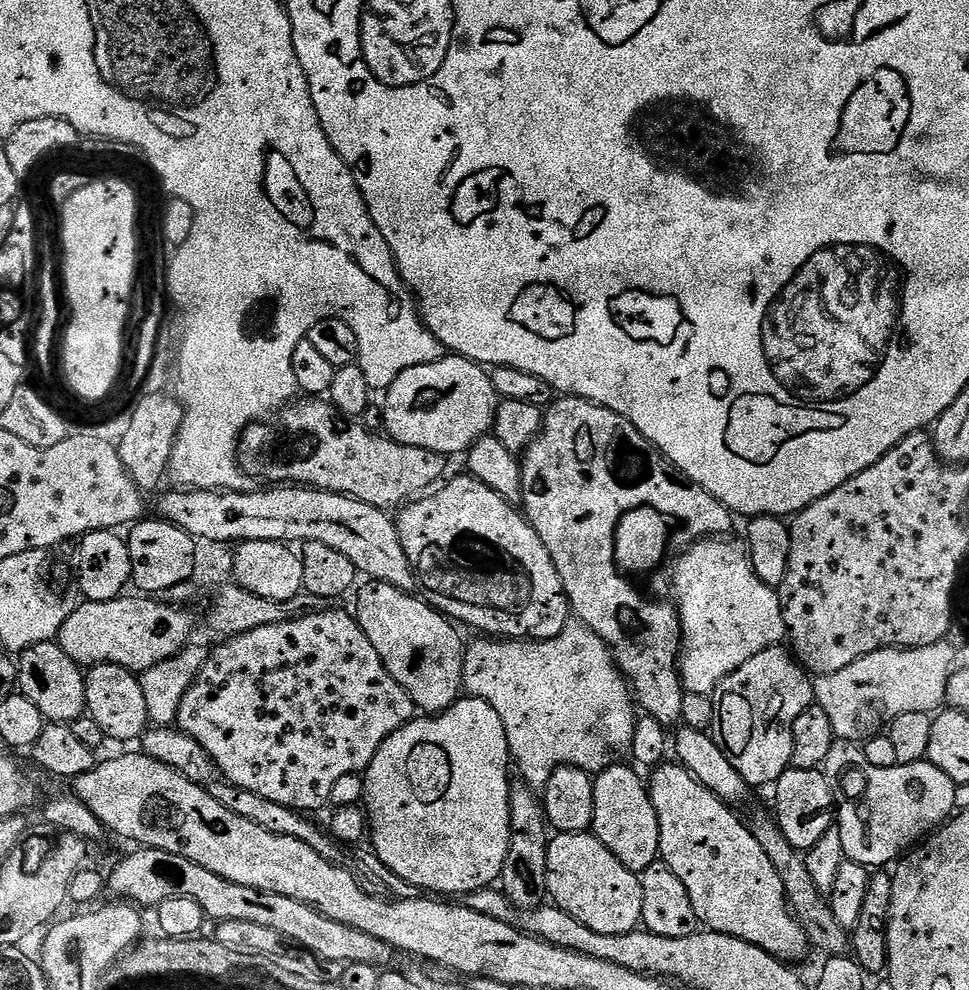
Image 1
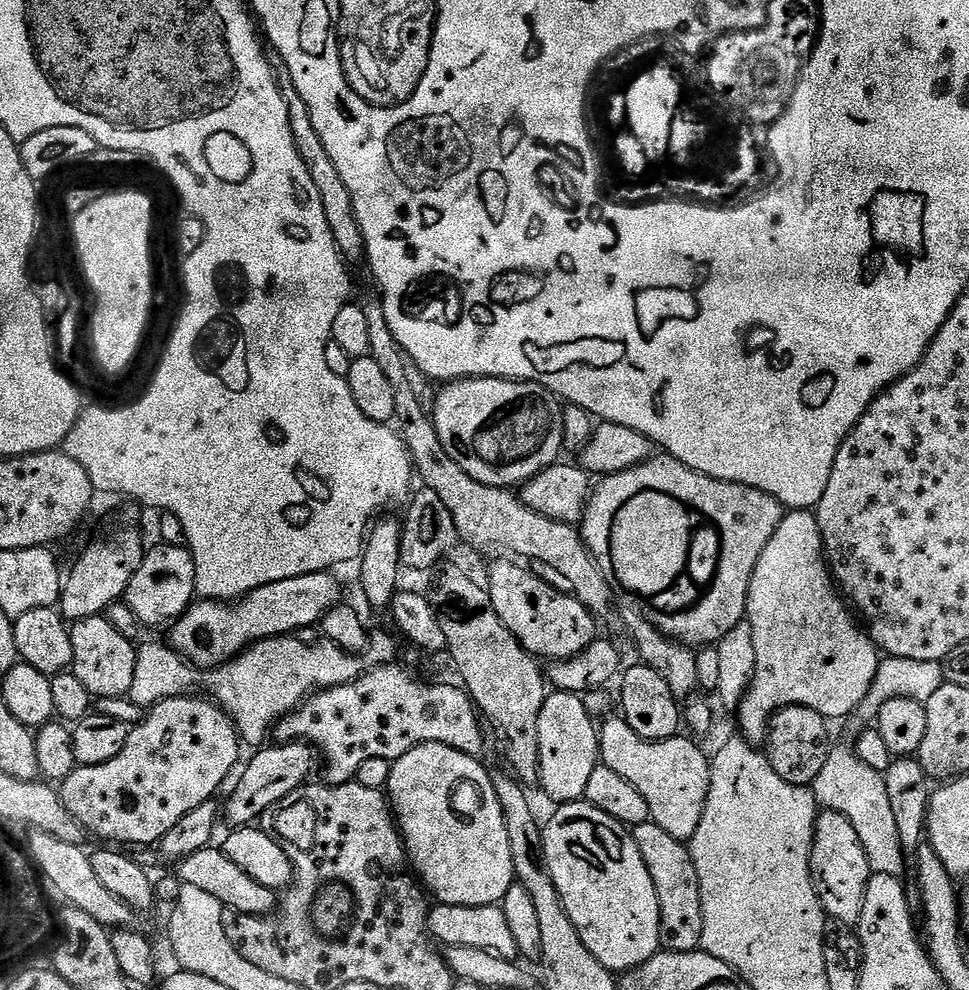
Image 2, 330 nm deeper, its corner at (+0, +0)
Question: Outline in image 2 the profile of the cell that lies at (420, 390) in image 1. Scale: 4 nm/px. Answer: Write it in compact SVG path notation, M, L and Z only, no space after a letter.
M465 378L445 383L441 388L444 389L436 400L436 409L430 412L432 424L446 454L454 458L454 462L458 462L470 478L495 488L512 490L527 484L561 459L564 452L564 413L561 401L550 389L543 388L541 384L491 378Z

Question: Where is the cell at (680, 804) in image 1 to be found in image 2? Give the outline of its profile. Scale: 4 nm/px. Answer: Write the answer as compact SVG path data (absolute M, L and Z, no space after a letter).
M608 718L599 725L598 731L600 733L600 759L606 766L610 766L610 770L614 770L622 778L626 778L626 782L630 782L634 786L634 790L638 790L638 794L642 794L642 798L646 798L646 806L650 806L650 814L652 815L651 823L662 826L662 830L666 830L666 834L671 834L674 838L683 840L685 842L691 841L694 830L698 830L698 822L702 822L702 810L706 806L706 794L710 790L710 774L712 773L712 766L709 757L704 757L704 752L699 748L695 739L683 740L683 735L677 734L670 740L644 740L638 734L634 734L634 730L630 730L630 726L623 718Z

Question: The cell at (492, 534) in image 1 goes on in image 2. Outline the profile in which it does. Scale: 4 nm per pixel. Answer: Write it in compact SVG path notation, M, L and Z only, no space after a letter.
M516 562L496 564L488 576L486 589L498 618L507 626L518 642L536 658L545 656L545 661L569 660L585 652L597 639L597 617L588 611L582 602L560 592L553 584L547 584L535 571L528 572Z

